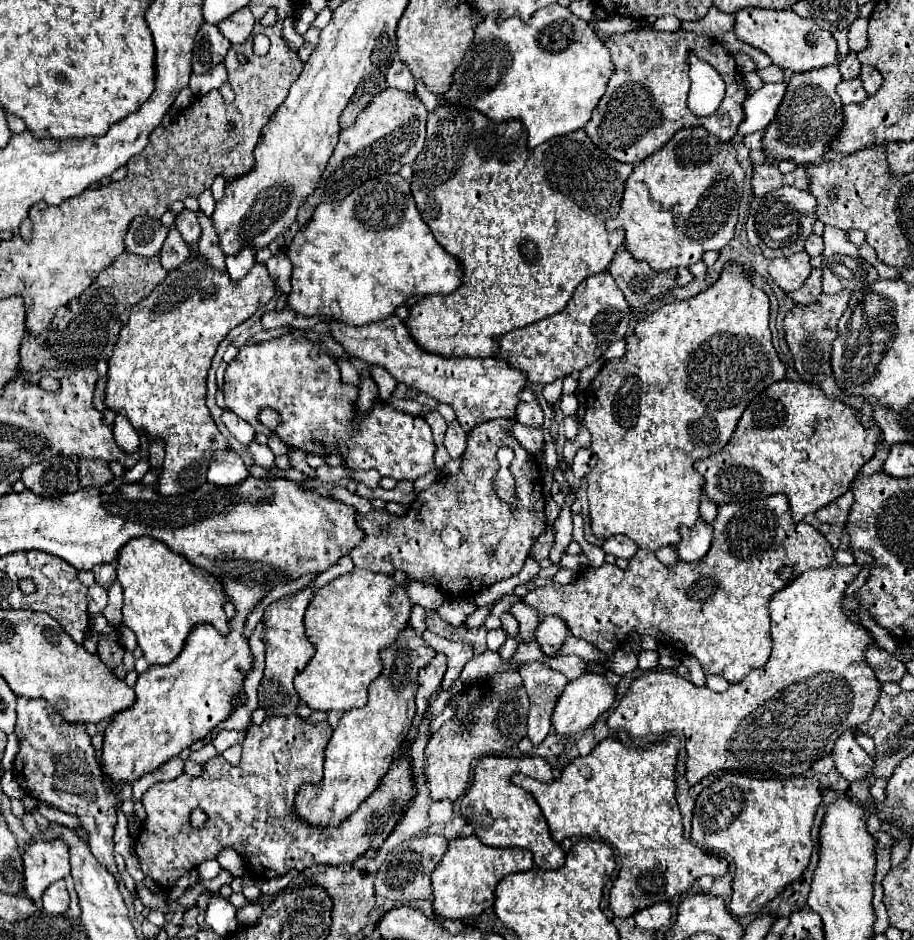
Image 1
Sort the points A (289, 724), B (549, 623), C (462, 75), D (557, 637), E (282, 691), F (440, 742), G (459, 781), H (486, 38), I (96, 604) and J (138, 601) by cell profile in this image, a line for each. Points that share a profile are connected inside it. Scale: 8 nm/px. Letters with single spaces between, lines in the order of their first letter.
A
B D
C H
E
F G
I
J

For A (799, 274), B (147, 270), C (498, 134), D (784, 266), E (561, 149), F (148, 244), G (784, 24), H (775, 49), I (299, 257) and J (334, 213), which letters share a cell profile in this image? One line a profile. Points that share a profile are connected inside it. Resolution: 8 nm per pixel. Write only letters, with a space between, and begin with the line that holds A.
A D
B
C E
F
G H
I J

